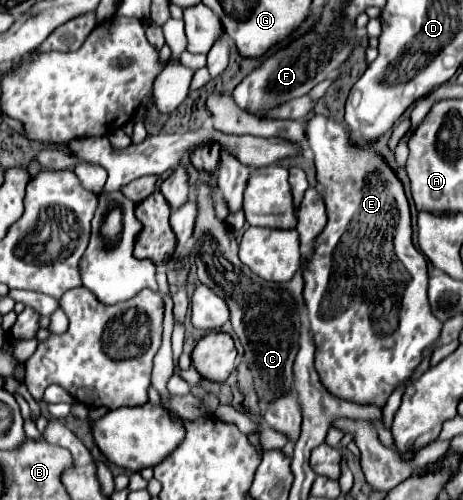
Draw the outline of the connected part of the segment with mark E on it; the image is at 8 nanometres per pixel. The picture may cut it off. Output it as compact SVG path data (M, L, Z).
M315 115L311 121L307 121L305 129L307 129L307 143L309 143L311 151L315 153L317 181L325 187L323 201L327 205L327 225L317 235L317 241L313 241L313 255L301 265L301 273L303 273L303 281L305 281L303 297L305 297L305 307L307 307L309 325L311 325L313 343L315 343L315 371L317 371L321 383L325 385L325 389L331 395L335 395L337 399L347 399L347 401L353 401L353 403L359 403L359 405L385 407L389 395L399 385L405 385L413 377L413 371L421 363L423 349L433 345L439 339L439 333L441 333L441 321L437 321L437 317L433 317L429 301L427 301L427 281L429 281L429 277L427 277L427 259L423 257L423 253L419 253L415 249L413 239L411 239L411 233L413 233L411 231L411 213L409 213L409 201L407 201L403 183L399 181L397 173L387 165L383 155L375 153L373 147L353 149L353 145L349 145L347 129L341 123L337 123L329 117Z

